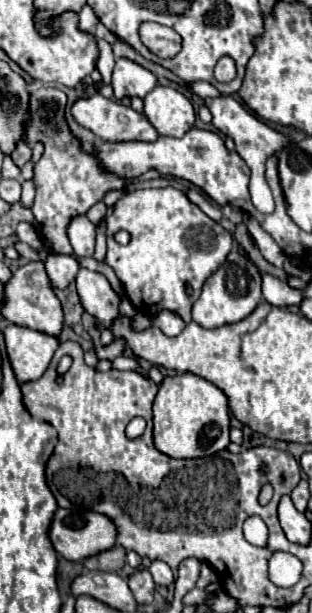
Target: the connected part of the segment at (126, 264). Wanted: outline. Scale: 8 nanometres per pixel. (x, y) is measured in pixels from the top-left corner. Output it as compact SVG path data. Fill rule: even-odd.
M170 186L128 192L114 204L106 226L108 254L104 262L116 272L136 312L154 316L158 310L174 310L184 322L192 322L192 304L198 300L204 280L218 270L230 252L232 234L194 206L184 192ZM118 230L128 230L130 242L126 246L114 242ZM186 284L192 286L192 296L186 296Z

